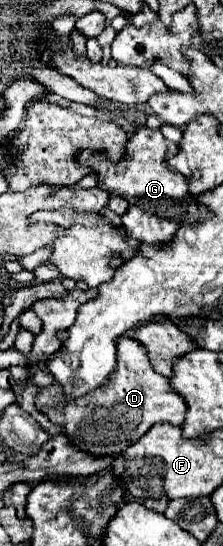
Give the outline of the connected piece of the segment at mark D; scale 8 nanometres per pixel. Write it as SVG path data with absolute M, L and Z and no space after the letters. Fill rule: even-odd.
M125 335L117 337L115 343L117 367L109 375L107 383L99 389L77 399L65 399L61 385L53 381L49 387L39 387L39 393L35 395L35 407L43 411L51 423L63 427L63 433L67 439L71 439L73 447L93 457L115 457L141 439L141 435L155 423L169 421L173 425L183 425L183 415L187 413L183 399L171 391L167 377L155 373L153 367L149 367L145 355L147 351L143 351L141 343L135 343Z

